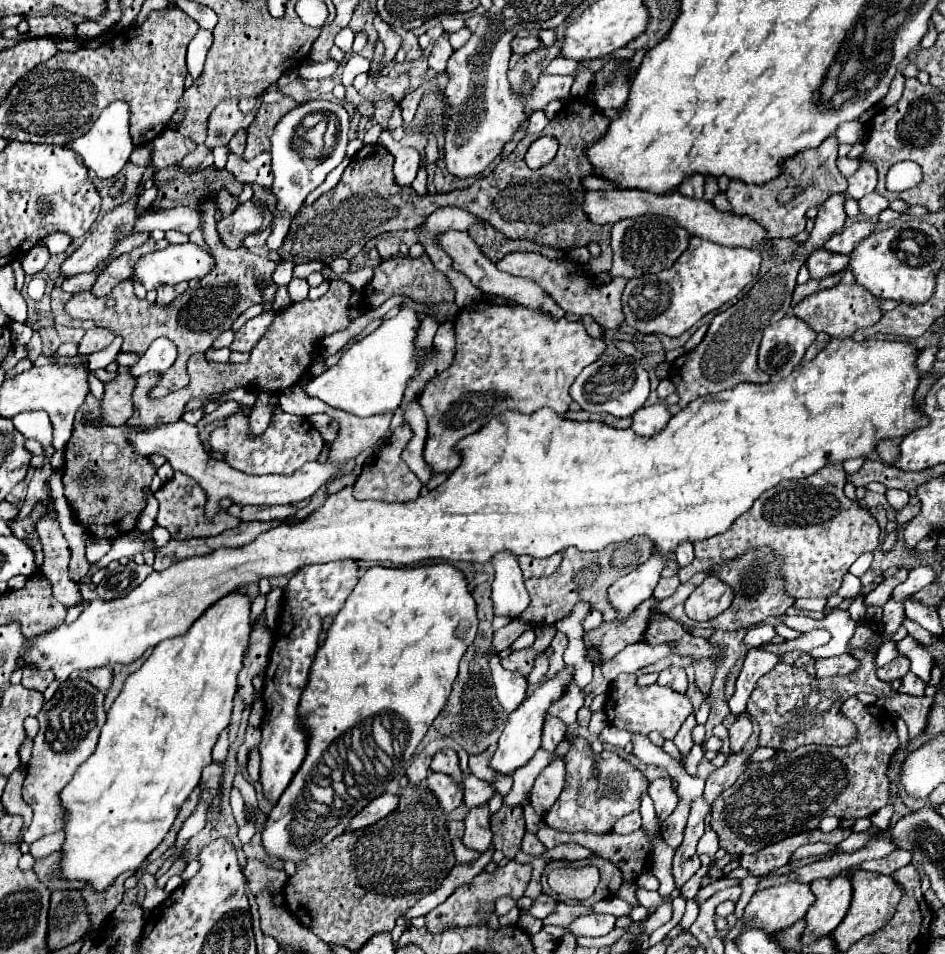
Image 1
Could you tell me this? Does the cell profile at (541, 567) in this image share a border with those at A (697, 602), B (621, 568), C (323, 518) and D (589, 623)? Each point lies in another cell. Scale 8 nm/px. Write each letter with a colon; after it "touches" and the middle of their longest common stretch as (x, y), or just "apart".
A: apart
B: touches (547, 575)
C: touches (539, 558)
D: apart

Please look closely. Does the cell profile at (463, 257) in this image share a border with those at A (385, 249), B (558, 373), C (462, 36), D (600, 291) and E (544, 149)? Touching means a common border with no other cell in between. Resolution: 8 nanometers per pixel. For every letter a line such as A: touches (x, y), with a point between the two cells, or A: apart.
A: apart
B: touches (540, 312)
C: apart
D: touches (532, 281)
E: apart

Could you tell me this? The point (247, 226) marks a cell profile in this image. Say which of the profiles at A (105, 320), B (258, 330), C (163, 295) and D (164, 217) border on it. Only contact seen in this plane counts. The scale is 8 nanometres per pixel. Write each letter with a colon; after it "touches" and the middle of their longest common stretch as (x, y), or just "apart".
A: touches (222, 241)
B: apart
C: apart
D: apart

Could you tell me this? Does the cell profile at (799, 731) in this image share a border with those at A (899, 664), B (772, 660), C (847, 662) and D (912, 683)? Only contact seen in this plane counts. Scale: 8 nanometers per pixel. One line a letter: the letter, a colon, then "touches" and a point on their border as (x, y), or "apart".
A: touches (880, 679)
B: touches (756, 684)
C: touches (846, 674)
D: touches (910, 695)

